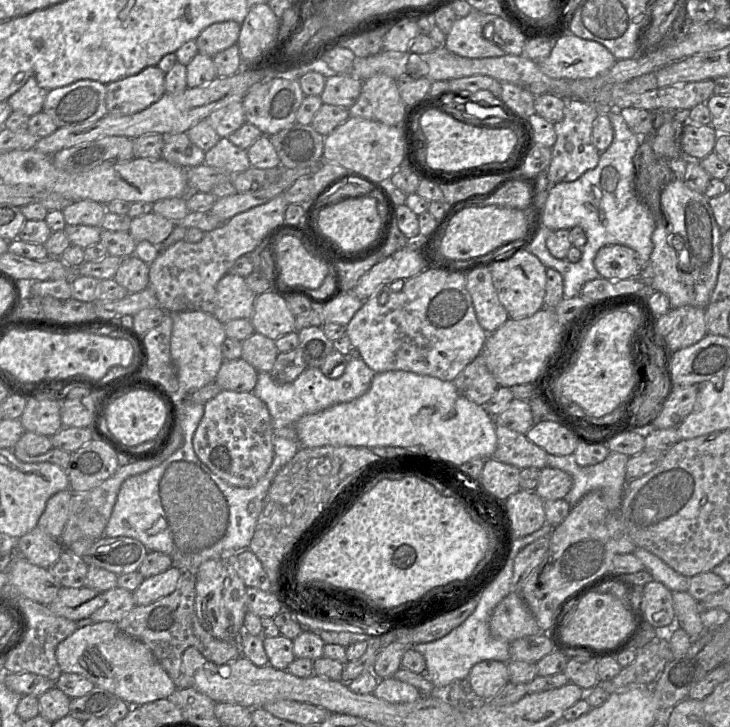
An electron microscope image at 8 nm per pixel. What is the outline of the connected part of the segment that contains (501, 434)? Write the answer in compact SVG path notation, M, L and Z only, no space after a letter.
M501 424L495 426L497 448L493 458L519 469L546 467L548 453L531 442L525 434L513 431Z

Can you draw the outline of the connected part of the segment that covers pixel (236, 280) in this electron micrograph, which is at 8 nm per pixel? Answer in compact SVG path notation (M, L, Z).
M229 272L217 283L213 315L221 323L251 318L257 295L248 287L245 278Z

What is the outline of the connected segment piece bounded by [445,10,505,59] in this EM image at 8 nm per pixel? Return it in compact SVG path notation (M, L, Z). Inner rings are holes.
M475 10L456 19L446 36L445 47L459 56L473 59L505 55L499 46L484 37L482 14Z

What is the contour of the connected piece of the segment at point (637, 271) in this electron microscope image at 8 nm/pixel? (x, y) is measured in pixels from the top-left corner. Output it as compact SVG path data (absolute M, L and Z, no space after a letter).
M621 244L602 247L594 265L600 276L608 280L629 279L646 272L637 252Z

